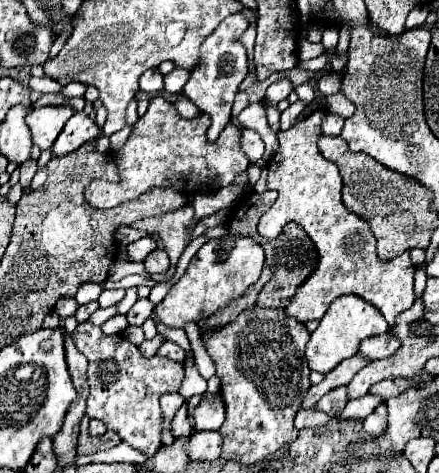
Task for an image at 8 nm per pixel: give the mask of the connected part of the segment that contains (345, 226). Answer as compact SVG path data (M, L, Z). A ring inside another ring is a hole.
M314 111L310 113L308 117L300 119L292 129L288 131L280 131L278 133L278 141L280 141L280 151L274 155L274 159L270 161L270 167L268 167L268 187L270 189L276 189L278 191L278 199L276 203L266 211L266 215L262 215L260 223L258 223L258 233L262 237L278 237L278 233L282 233L284 225L288 221L294 221L298 223L308 235L310 239L314 241L316 249L318 249L318 267L316 271L298 287L298 293L296 297L292 299L292 303L286 307L286 315L306 323L310 319L322 319L324 313L328 311L330 303L342 295L358 295L362 299L366 299L368 303L372 303L374 307L378 307L384 315L384 319L388 321L388 325L394 323L394 319L412 307L416 295L414 295L414 271L416 267L412 265L408 253L392 259L392 261L380 261L378 255L376 255L376 237L374 233L370 231L370 225L368 221L360 219L358 215L350 213L344 203L342 203L342 179L340 179L340 173L338 173L338 167L324 159L316 141L318 137L322 135L322 119L324 119L324 111Z

